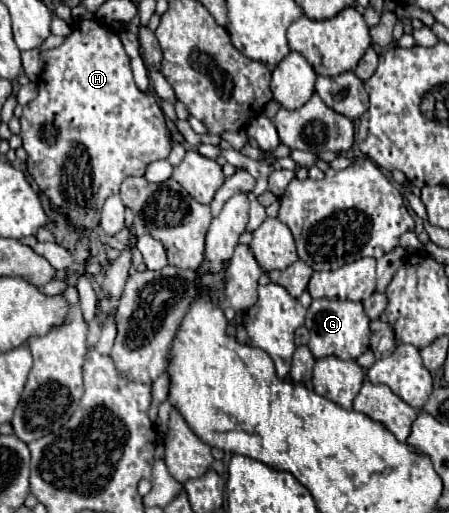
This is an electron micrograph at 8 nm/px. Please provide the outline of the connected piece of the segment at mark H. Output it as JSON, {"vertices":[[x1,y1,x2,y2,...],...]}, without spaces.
{"vertices":[[96,19,80,21,66,41,56,49,44,51,42,59,46,67,38,79,38,97,24,105,20,117,22,147,28,151,28,173,54,207,70,217,74,227,92,229,100,221,100,207,104,201,120,191,122,179,128,175,144,175,144,165,168,157,172,145,170,139,166,139,164,113,152,93,144,95,138,91,130,69,130,57,120,37]]}

